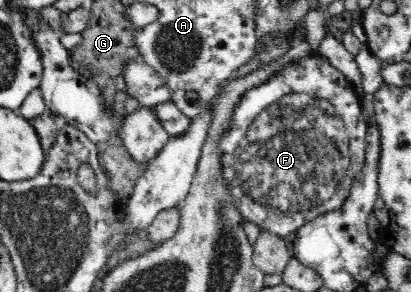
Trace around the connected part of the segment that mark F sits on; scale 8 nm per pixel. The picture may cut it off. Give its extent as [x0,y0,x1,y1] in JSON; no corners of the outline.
[219,54,366,239]

